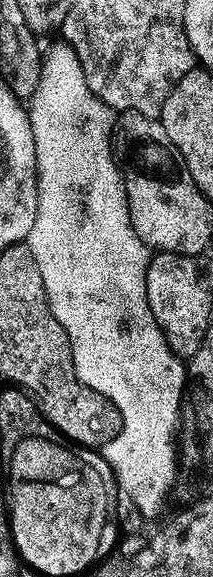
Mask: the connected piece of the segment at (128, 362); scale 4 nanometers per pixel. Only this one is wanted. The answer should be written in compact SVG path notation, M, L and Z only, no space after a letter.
M56 40L47 50L47 55L42 55L39 68L39 83L32 92L29 105L26 107L27 118L31 122L31 132L33 134L33 144L35 145L35 188L37 190L37 206L35 208L35 219L33 228L27 233L25 245L29 252L33 252L33 260L37 260L37 272L41 274L41 284L45 288L47 303L51 309L51 315L65 328L65 336L69 336L71 345L71 355L73 356L73 368L81 380L93 392L101 392L115 405L117 412L121 416L121 432L113 441L105 443L101 447L101 453L115 477L116 487L120 491L127 493L127 498L144 514L147 518L155 518L159 514L159 509L163 506L163 500L171 486L171 480L175 474L177 476L177 425L178 415L181 409L181 401L188 385L187 368L184 359L178 358L169 349L165 336L149 308L147 299L147 265L151 263L152 251L133 232L131 227L131 217L127 207L127 197L125 196L125 184L123 177L116 166L111 152L111 127L113 125L113 111L110 106L92 92L85 84L85 76L81 72L81 64L77 60L77 52L68 42Z

